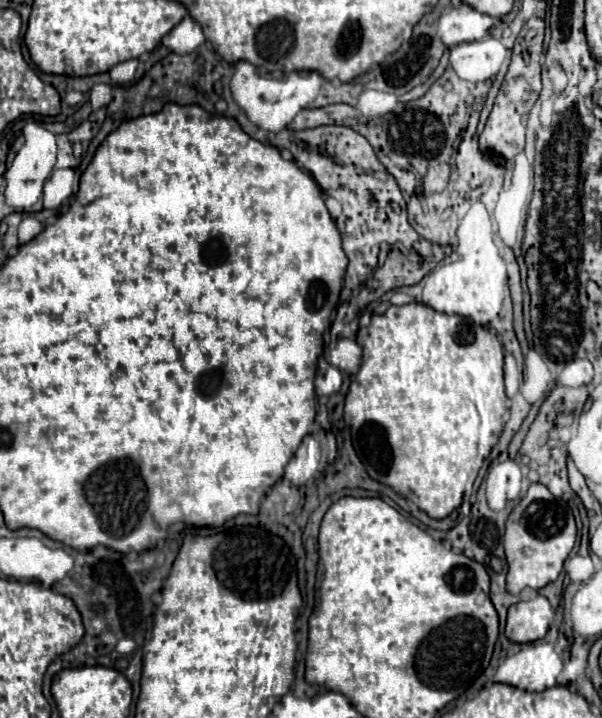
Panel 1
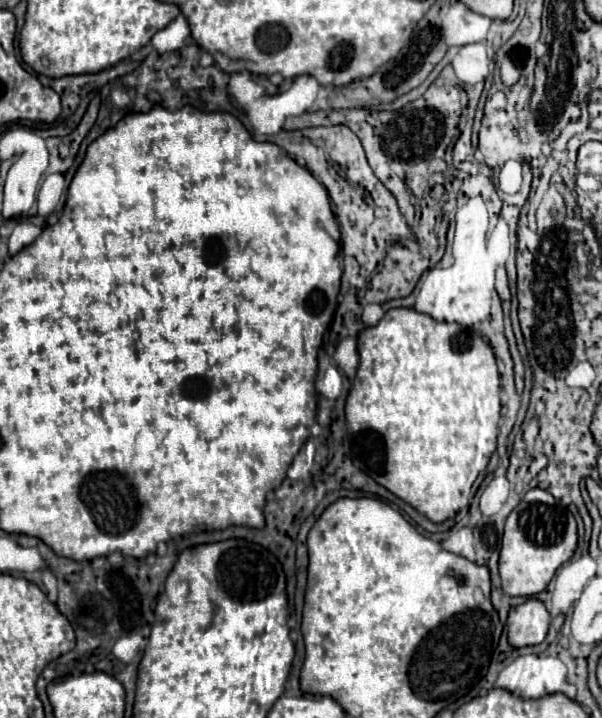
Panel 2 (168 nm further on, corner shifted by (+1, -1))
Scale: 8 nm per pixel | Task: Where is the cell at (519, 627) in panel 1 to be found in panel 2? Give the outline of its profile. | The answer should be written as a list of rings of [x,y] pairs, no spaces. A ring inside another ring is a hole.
[[[529,598],[523,604],[511,608],[507,630],[509,630],[509,644],[515,648],[541,644],[547,636],[547,628],[551,622],[551,614],[547,612],[545,604],[537,598]]]

